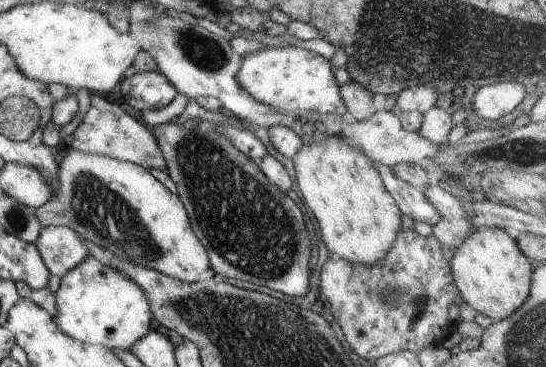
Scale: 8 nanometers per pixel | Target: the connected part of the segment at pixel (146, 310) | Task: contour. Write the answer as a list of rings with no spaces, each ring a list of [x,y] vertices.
[[[91,255],[61,276],[55,298],[57,326],[65,334],[86,343],[100,344],[111,350],[130,350],[155,326],[149,297],[141,286]]]

